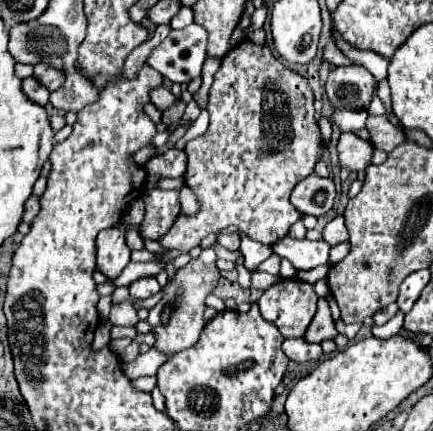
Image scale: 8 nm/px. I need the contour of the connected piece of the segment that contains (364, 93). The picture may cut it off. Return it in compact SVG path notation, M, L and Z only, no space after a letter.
M339 66L329 72L325 92L333 108L363 110L371 104L379 82L363 66Z

